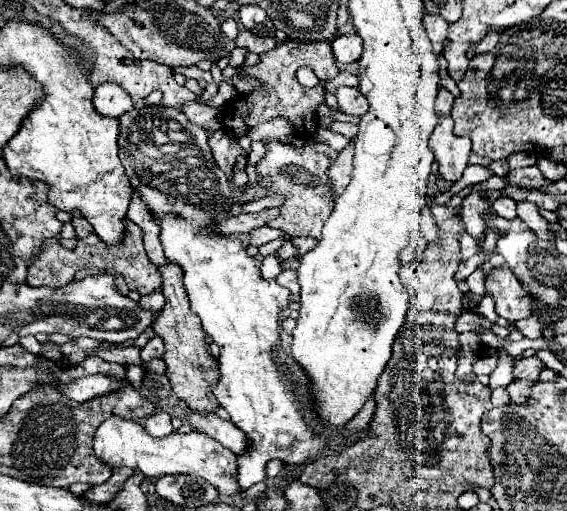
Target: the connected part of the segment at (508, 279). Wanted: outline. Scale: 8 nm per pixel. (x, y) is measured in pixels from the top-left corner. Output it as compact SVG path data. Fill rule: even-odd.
M493 270L485 280L485 288L495 298L497 314L507 322L531 316L531 296L511 270Z

